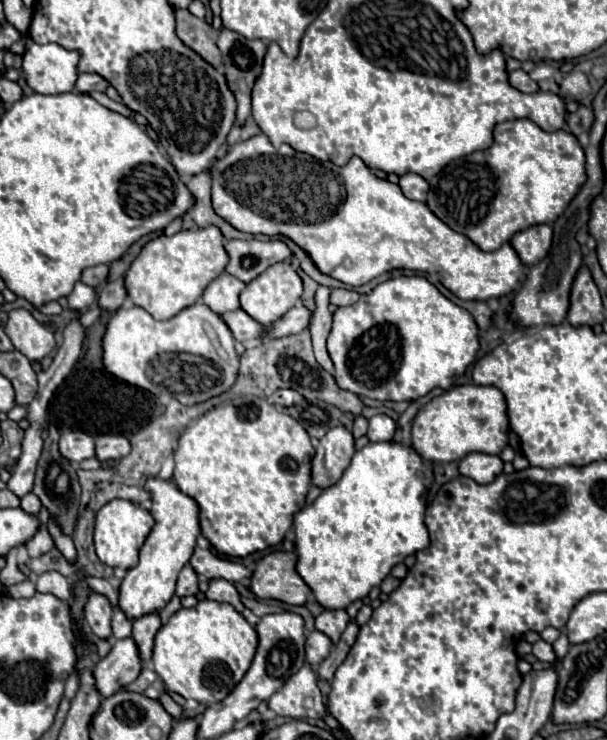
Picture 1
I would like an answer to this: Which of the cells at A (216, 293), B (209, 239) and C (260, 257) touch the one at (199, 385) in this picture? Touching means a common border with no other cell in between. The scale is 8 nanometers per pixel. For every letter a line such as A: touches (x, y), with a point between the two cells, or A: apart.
A: touches (210, 308)
B: touches (170, 317)
C: apart

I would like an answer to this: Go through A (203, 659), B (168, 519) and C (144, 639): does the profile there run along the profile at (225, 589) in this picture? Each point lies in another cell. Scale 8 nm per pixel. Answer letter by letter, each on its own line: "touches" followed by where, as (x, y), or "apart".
A: touches (225, 603)
B: apart
C: apart

